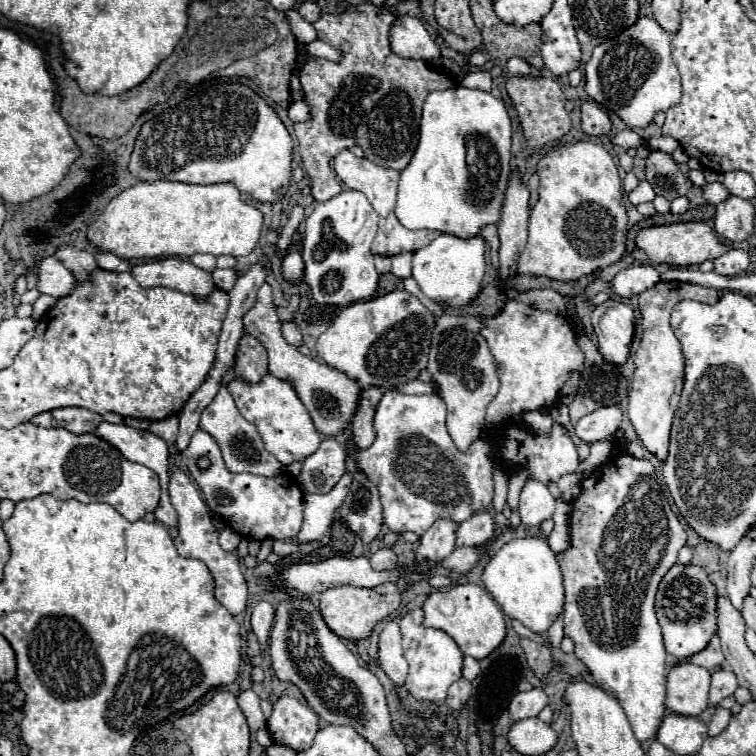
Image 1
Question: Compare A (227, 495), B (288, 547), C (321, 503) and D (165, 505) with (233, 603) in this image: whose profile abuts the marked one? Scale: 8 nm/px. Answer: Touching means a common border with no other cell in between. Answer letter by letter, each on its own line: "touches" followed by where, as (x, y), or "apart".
A: touches (198, 488)
B: apart
C: apart
D: touches (172, 506)

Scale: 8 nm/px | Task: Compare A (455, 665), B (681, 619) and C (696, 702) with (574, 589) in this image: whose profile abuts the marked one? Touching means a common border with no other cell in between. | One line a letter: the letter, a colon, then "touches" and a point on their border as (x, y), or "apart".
A: apart
B: touches (656, 613)
C: touches (665, 684)

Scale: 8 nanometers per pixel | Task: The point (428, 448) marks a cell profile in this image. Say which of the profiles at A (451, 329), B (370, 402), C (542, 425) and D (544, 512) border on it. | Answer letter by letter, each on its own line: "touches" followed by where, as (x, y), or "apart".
A: touches (447, 428)
B: touches (373, 425)
C: touches (537, 432)
D: touches (539, 481)

